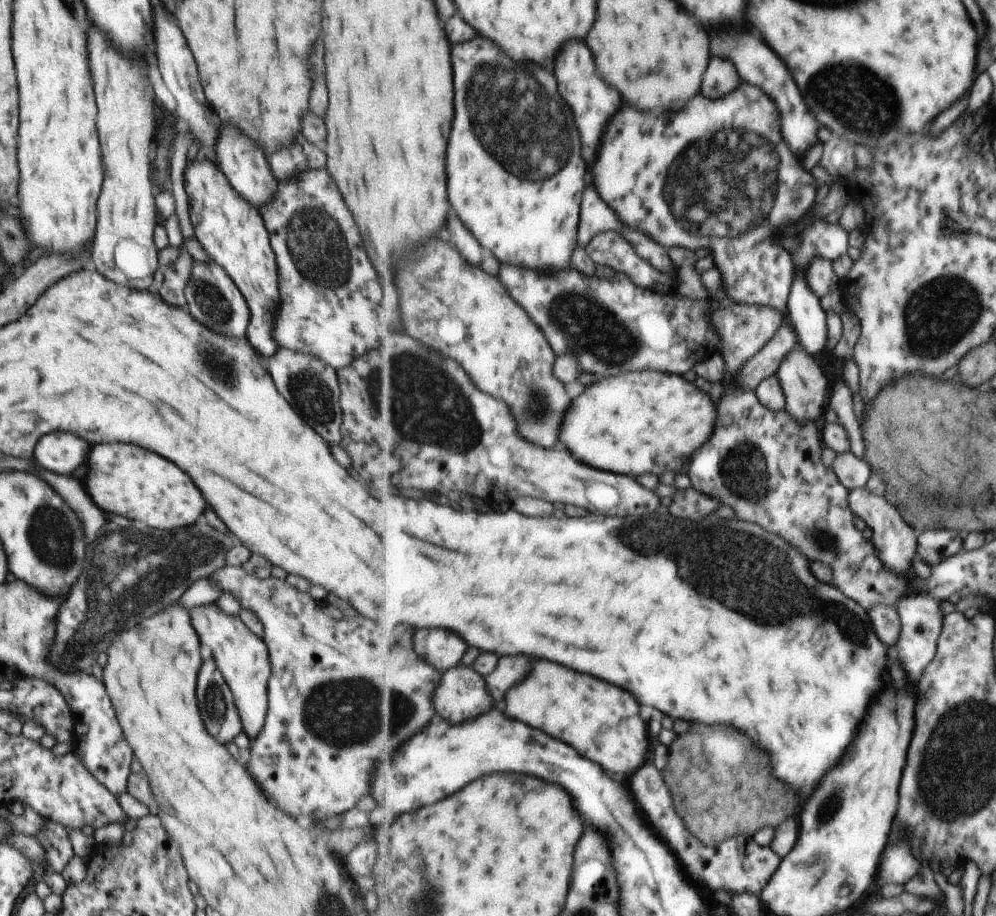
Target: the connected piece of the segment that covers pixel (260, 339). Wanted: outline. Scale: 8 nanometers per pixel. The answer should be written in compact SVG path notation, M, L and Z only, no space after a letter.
M195 158L187 164L183 172L183 186L193 236L208 258L224 268L243 295L249 313L244 337L258 355L269 358L277 350L270 335L275 310L278 309L277 271L261 216L251 204L241 200L241 196L227 184L221 170L207 158Z

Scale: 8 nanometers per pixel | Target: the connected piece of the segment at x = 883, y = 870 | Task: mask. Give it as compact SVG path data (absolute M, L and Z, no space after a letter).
M903 840L899 846L895 844L887 848L879 868L879 882L905 884L919 872L921 872L921 862L911 854L911 848L907 848L907 840Z

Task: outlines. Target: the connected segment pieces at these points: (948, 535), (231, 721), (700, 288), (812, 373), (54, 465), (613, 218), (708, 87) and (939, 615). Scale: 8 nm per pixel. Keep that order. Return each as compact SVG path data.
M927 529L918 535L918 556L929 566L938 565L964 550L964 534L955 530Z
M207 656L207 662L201 664L199 674L197 674L197 708L199 708L199 716L201 716L205 730L211 732L219 744L225 745L227 742L231 742L235 735L242 731L231 691L217 670L213 659L209 656Z
M679 247L673 248L677 250L677 252L671 252L673 256L677 256L677 260L671 258L671 261L677 266L677 280L680 282L677 286L679 294L689 299L704 299L707 292L704 289L705 286L701 284L701 275L697 274L693 268L693 252Z
M796 346L786 355L785 360L781 362L781 368L777 370L777 376L781 376L781 384L785 390L786 409L789 414L805 424L808 420L823 421L823 411L828 406L829 396L829 378L825 376L826 372L821 370L821 366L815 362L815 358L803 346Z
M49 432L37 440L33 456L49 472L69 474L85 462L87 444L69 432Z
M588 186L583 190L583 202L579 212L579 226L577 226L577 245L586 247L591 239L607 230L619 232L623 228L617 214L601 200L597 190Z
M713 58L713 64L709 64L709 72L705 72L703 92L705 96L717 100L733 92L739 86L739 82L741 82L741 76L729 60Z
M911 593L896 602L902 622L900 639L897 644L897 658L902 662L910 679L917 688L922 674L936 658L940 636L944 630L944 618L947 616L941 610L941 601L929 593Z

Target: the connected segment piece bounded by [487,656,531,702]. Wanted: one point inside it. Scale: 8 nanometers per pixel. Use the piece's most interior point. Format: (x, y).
(512, 669)

